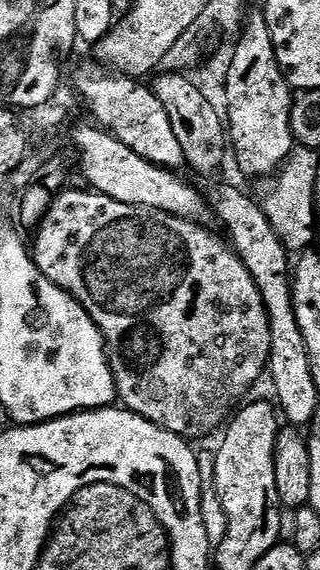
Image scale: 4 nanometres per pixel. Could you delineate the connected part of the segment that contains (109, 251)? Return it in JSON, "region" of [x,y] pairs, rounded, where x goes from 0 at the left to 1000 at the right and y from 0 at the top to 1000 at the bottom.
{"region":[[[206,330],[181,337],[113,400],[116,425],[100,425],[97,449],[116,460],[122,475],[147,489],[159,489],[159,496],[172,496],[225,518],[278,547],[291,565],[316,575],[341,621],[341,642],[366,674],[366,693],[388,716],[484,742],[500,753],[519,753],[525,760],[547,760],[556,767],[581,770],[641,767],[650,760],[672,758],[678,751],[688,754],[731,723],[728,709],[813,665],[816,654],[822,661],[841,637],[847,616],[841,553],[828,547],[828,533],[816,528],[816,514],[778,479],[778,470],[756,461],[750,449],[713,428],[703,432],[684,418],[663,416],[647,404],[600,395],[606,391],[600,386],[538,381],[497,368],[363,354],[328,340],[256,330]]]}

